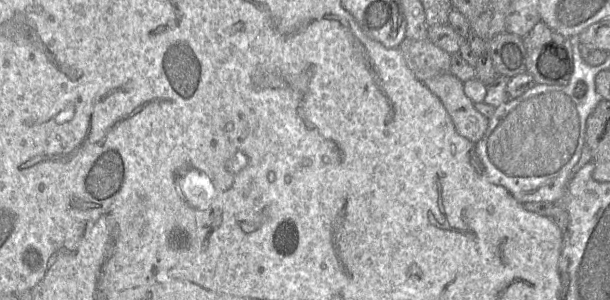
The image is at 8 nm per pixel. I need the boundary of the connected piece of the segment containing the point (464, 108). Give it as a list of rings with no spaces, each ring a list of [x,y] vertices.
[[[451,72],[422,81],[443,103],[456,131],[473,143],[487,130],[489,118],[479,113],[465,95],[463,82]]]

